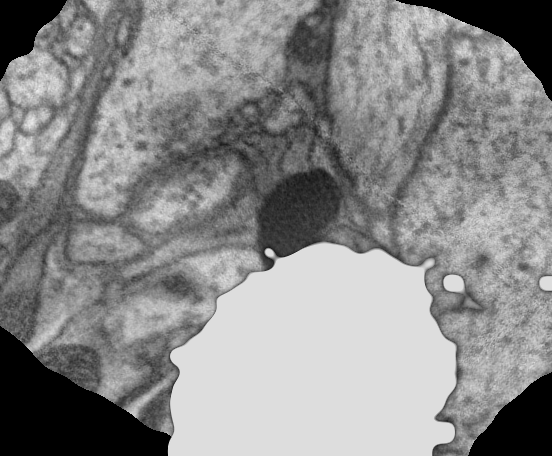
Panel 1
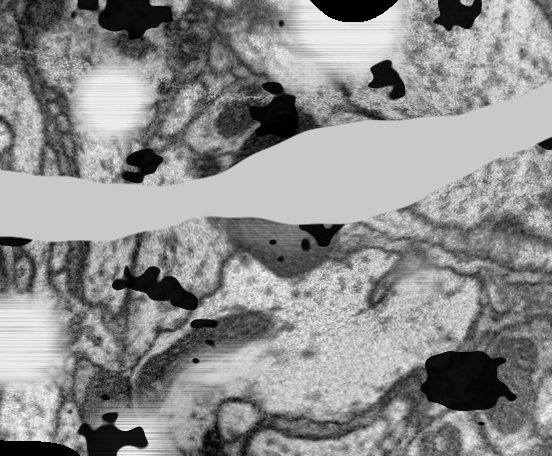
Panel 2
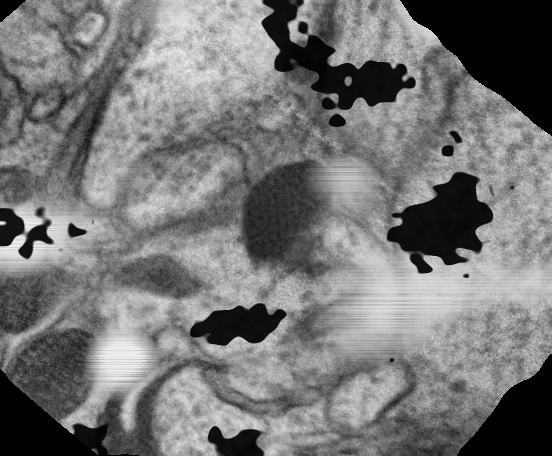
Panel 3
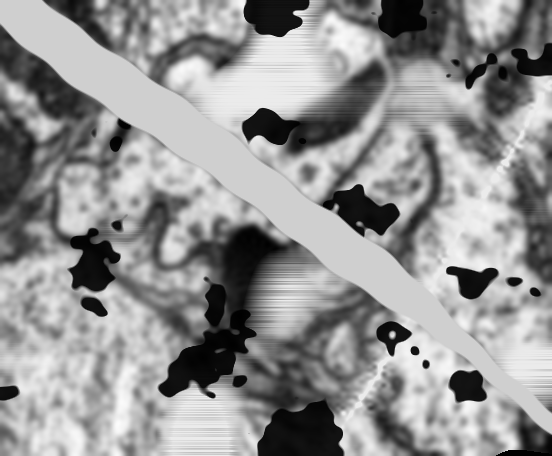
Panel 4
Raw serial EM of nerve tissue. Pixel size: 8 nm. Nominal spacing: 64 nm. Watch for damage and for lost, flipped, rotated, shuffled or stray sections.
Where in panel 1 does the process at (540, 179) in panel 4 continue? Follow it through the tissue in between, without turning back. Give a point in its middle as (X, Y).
(47, 140)

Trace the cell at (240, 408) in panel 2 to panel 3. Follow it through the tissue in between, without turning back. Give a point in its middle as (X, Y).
(172, 342)

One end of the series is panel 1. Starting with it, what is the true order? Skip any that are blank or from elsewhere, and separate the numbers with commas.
1, 3, 4, 2

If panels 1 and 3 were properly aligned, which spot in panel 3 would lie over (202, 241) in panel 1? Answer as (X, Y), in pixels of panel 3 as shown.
(187, 235)

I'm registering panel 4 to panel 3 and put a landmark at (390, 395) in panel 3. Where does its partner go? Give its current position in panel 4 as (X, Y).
(63, 207)

